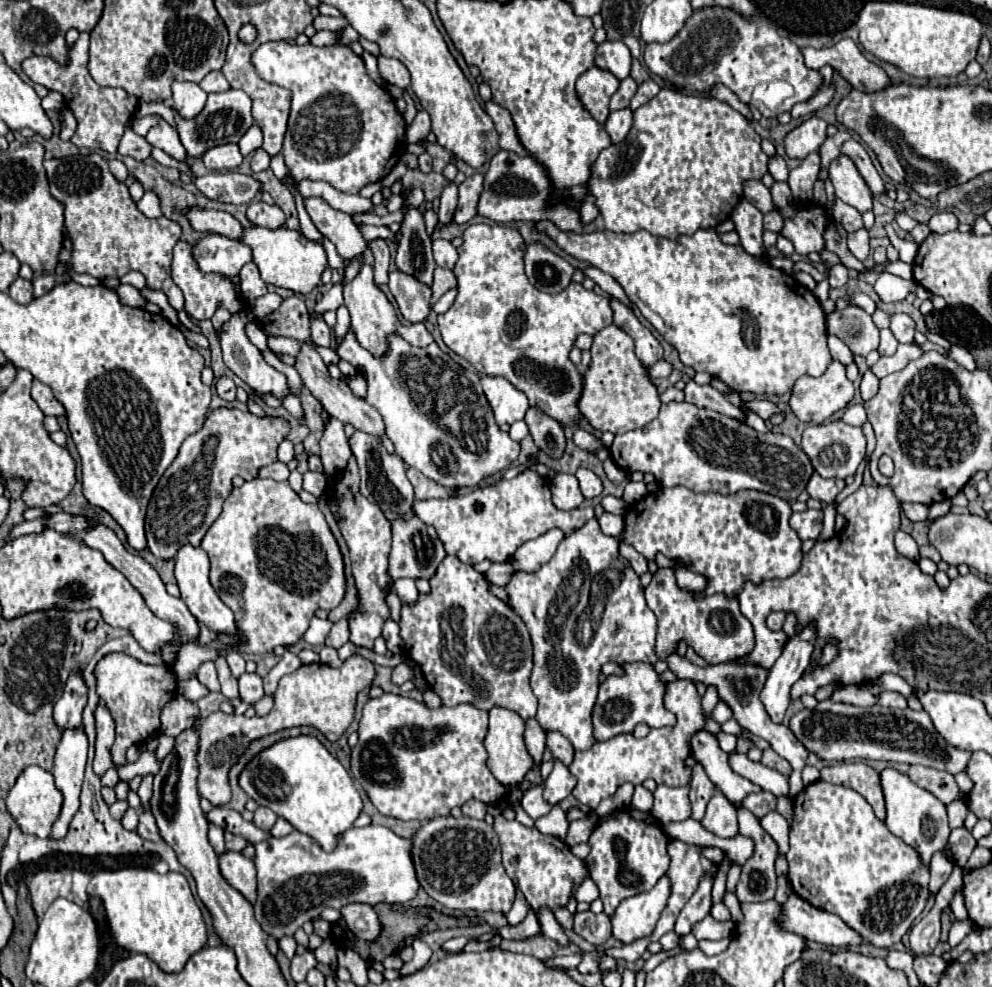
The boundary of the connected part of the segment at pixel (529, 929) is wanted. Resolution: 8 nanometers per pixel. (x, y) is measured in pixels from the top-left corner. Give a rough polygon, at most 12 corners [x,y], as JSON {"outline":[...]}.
{"outline":[[533,911],[515,927],[499,929],[503,939],[527,939],[539,933]]}

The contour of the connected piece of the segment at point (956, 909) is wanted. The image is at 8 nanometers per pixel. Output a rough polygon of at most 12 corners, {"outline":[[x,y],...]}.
{"outline":[[961,891],[953,897],[951,911],[955,921],[967,919]]}

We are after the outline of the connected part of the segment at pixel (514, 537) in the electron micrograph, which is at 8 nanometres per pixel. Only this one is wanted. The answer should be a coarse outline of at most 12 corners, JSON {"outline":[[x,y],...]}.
{"outline":[[525,471],[469,495],[413,501],[449,555],[507,561],[593,507],[559,511]]}

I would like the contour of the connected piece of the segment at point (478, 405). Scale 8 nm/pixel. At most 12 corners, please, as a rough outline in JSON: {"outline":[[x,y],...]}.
{"outline":[[389,335],[335,351],[369,385],[385,435],[443,487],[519,457],[473,367]]}

